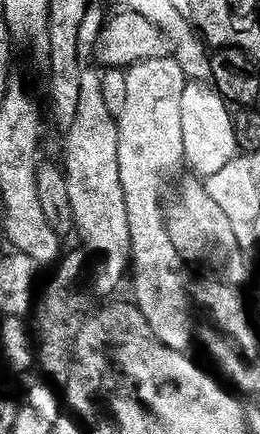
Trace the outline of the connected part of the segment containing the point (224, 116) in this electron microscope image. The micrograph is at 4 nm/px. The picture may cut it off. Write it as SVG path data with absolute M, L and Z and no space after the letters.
M187 80L184 95L180 95L180 131L184 134L184 161L195 169L199 178L212 175L239 152L232 131L231 106L214 86L204 81Z

